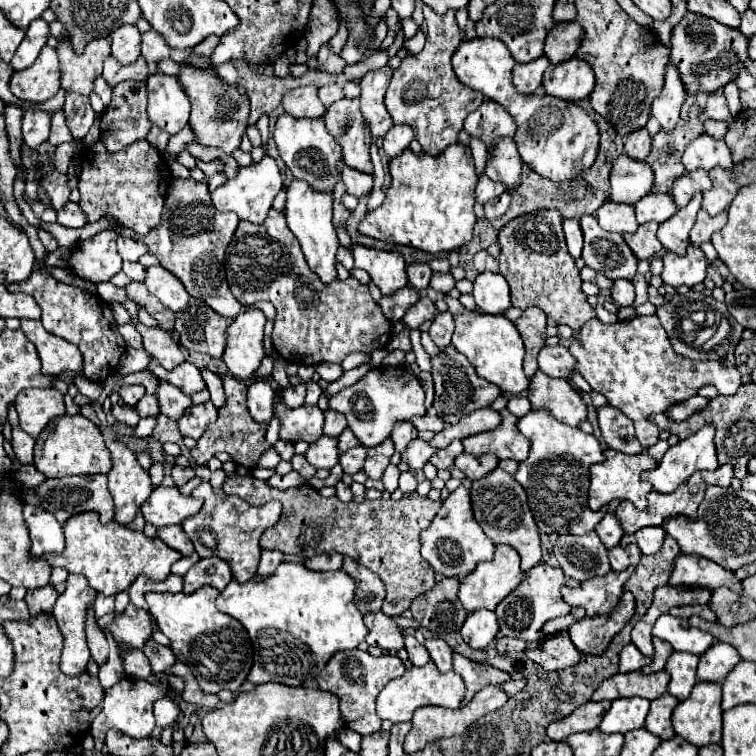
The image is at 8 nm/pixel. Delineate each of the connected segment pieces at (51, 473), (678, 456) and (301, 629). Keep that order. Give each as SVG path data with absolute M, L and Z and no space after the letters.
M64 414L54 418L38 436L34 448L34 466L46 478L62 478L74 474L108 474L110 472L110 452L104 446L104 436L94 422L82 414Z
M708 424L702 430L698 430L696 434L688 436L686 440L680 440L676 446L668 448L668 452L664 454L664 458L658 462L658 468L652 472L642 472L642 480L650 482L654 486L656 492L662 494L670 494L674 492L680 484L684 484L694 472L702 472L702 470L716 470L718 458L716 458L716 448L714 448L714 426Z
M282 562L272 576L254 576L250 582L240 584L232 580L224 592L220 592L216 606L220 612L236 618L248 632L254 648L254 664L248 672L248 680L258 686L266 682L280 682L284 686L316 688L316 676L326 666L330 656L340 650L356 648L364 636L366 626L362 614L354 606L354 580L344 570L314 572L302 564Z

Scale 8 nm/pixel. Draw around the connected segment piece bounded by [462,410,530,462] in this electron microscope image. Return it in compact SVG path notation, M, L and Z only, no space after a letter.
M502 410L500 414L502 414L502 424L496 430L468 436L466 440L462 440L464 450L474 456L494 454L500 460L502 458L510 458L516 462L526 460L530 450L530 440L518 432L516 428L518 418L508 410Z

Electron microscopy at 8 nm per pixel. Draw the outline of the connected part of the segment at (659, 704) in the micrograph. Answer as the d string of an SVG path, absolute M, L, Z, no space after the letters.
M668 692L662 694L660 698L652 700L648 718L646 718L646 730L652 732L654 736L660 736L660 740L668 740L674 736L674 728L670 722L672 710L676 708L678 700L674 696L670 696Z

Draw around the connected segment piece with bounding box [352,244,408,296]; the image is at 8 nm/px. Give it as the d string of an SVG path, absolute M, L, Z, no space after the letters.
M354 244L352 254L356 260L356 268L362 268L370 274L372 282L380 288L382 296L390 296L396 290L408 286L406 262L398 252L384 252Z

